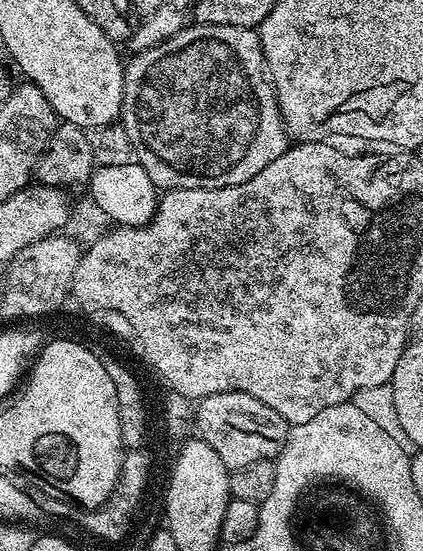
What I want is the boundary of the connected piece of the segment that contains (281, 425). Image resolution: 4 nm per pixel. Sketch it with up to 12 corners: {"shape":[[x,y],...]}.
{"shape":[[245,393],[199,398],[194,429],[229,471],[279,457],[290,432]]}

